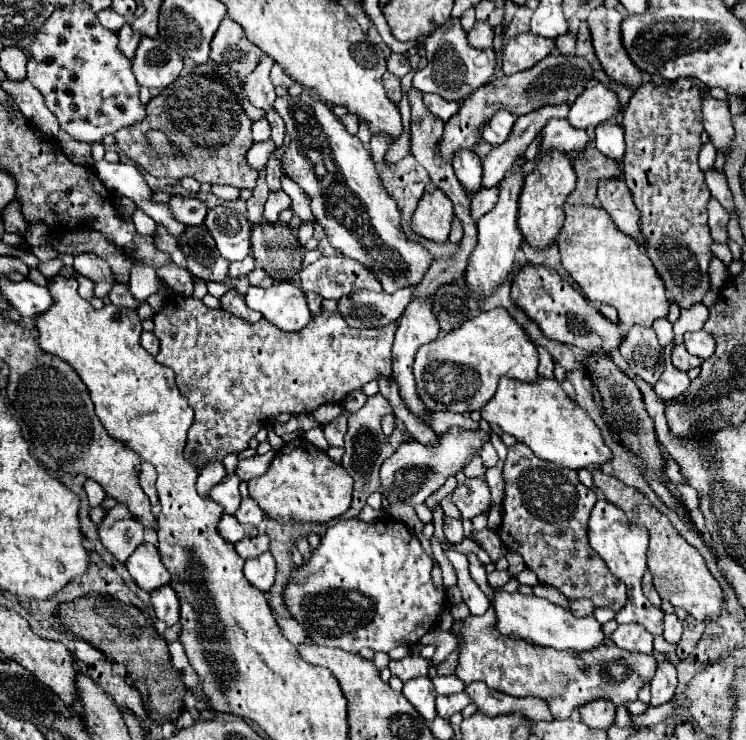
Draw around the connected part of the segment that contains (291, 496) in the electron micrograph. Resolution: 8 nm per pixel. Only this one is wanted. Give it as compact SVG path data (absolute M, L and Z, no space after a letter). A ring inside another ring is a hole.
M297 439L285 443L265 475L249 481L249 495L261 505L263 513L279 523L327 523L351 507L353 479L325 451L315 449L309 441Z

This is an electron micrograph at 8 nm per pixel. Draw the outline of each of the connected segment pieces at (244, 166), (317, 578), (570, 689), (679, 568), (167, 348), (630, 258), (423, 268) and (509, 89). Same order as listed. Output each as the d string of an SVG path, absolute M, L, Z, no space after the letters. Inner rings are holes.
M181 75L175 83L163 89L147 103L147 119L133 127L123 127L115 133L117 145L147 173L155 177L183 179L195 177L199 183L233 185L239 189L253 189L257 171L247 163L245 155L253 145L251 137L253 121L245 115L237 95L229 91L229 85L211 75ZM157 129L179 149L175 157L165 159L165 167L157 167L157 153L149 147L145 133Z
M357 517L339 521L327 529L319 547L311 551L311 561L293 571L285 587L285 605L317 645L339 647L349 653L359 653L363 647L389 653L399 645L415 645L435 625L447 603L445 591L439 591L431 581L431 567L431 557L401 521L391 517L373 523Z
M489 609L485 615L479 615L479 617L469 615L465 621L453 621L451 631L459 639L457 677L463 683L483 681L489 689L509 693L513 697L527 697L527 695L541 697L549 703L549 709L551 709L555 719L567 719L573 709L577 709L579 705L583 705L587 701L599 699L599 697L609 699L615 705L625 705L627 701L635 701L639 689L645 683L651 683L651 679L655 675L657 657L653 653L649 653L649 655L631 653L631 651L619 649L611 641L607 645L601 645L595 651L587 651L587 653L573 653L573 651L557 651L557 649L549 649L549 647L537 647L537 645L531 645L531 643L525 643L525 641L509 639L507 635L501 635L493 627L495 621L497 621L497 617L493 615L493 609Z
M599 469L593 471L593 481L595 481L595 487L599 491L603 491L603 495L605 495L607 501L611 501L619 509L623 509L623 513L627 515L627 519L631 523L639 523L639 525L643 525L643 527L649 529L651 539L649 539L647 565L649 565L649 569L653 573L653 585L655 585L657 593L661 595L661 599L671 601L673 607L685 609L697 621L709 621L709 619L719 617L721 607L725 603L723 589L715 581L715 577L709 573L709 569L705 567L705 561L703 561L701 553L695 547L691 547L679 535L679 531L671 525L671 521L663 513L659 513L641 491L637 491L637 489L621 483L613 475L603 475Z
M183 295L167 297L163 311L153 317L153 323L153 333L161 343L155 359L175 371L177 387L195 411L195 421L189 429L189 449L197 451L195 463L199 467L205 467L209 459L223 459L227 453L247 449L249 439L255 437L263 421L271 417L281 413L313 413L323 403L345 401L345 395L351 391L379 377L391 377L393 371L391 345L397 323L379 329L353 329L337 311L323 309L321 315L313 317L301 331L285 333L267 319L245 323L223 309L205 307L201 299Z
M565 205L565 223L557 235L563 267L571 273L585 297L599 305L607 303L619 311L623 327L651 327L655 319L667 317L669 299L665 295L663 279L657 275L645 249L621 233L601 207Z
M307 91L299 97L277 97L273 109L285 121L291 137L283 153L283 169L311 197L311 211L325 227L333 249L371 269L387 293L421 283L433 259L427 249L407 241L399 231L397 203L381 187L375 163L359 137L349 135L331 109Z
M547 55L527 71L515 73L511 77L499 77L493 83L479 87L469 99L465 99L459 113L445 123L439 153L445 161L451 161L453 153L459 147L473 149L475 143L481 139L483 125L489 123L493 113L499 109L507 109L511 113L517 111L517 115L525 115L545 105L561 105L561 103L571 105L573 99L577 99L577 95L581 95L581 91L585 91L585 87L591 81L593 81L593 67L589 67L587 59L581 59L577 55Z

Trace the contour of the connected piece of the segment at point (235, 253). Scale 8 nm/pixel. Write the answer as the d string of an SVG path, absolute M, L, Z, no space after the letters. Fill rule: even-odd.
M229 207L209 209L203 225L215 239L217 251L227 261L241 261L251 253L251 225L245 215Z

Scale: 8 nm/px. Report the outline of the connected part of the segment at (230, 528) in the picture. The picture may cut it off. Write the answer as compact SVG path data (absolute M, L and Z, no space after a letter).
M223 515L223 519L219 521L219 535L229 543L237 543L239 539L255 537L257 527L245 527L245 525L237 523L237 519L233 515Z

